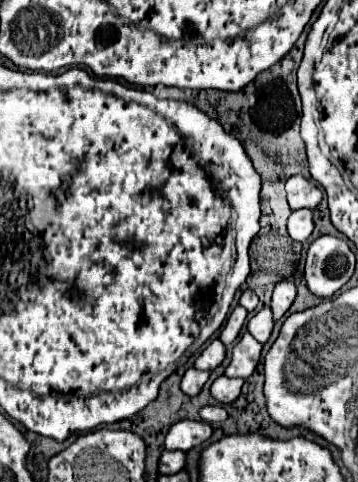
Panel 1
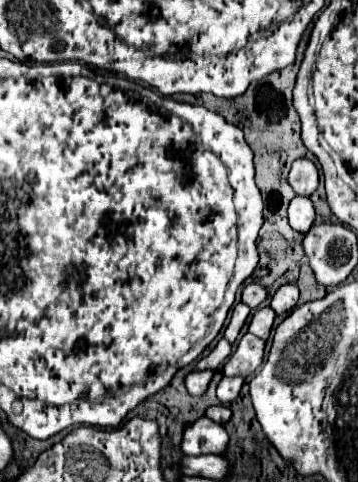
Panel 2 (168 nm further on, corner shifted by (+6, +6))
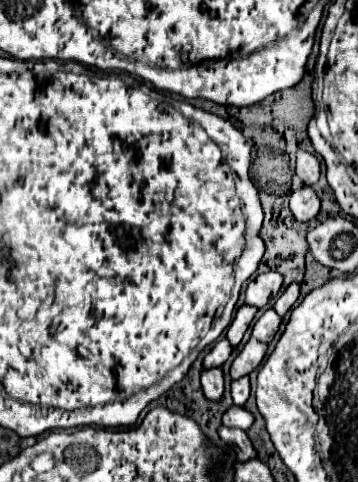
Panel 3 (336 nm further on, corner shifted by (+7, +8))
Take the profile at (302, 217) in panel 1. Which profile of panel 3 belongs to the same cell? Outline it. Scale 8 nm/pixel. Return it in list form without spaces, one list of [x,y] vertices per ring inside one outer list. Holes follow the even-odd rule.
[[[304,186],[290,194],[290,210],[298,222],[308,222],[320,212],[320,200],[310,186]]]

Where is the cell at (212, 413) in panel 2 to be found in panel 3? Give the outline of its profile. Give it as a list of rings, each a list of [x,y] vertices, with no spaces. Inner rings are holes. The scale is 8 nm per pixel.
[[[232,406],[226,414],[224,414],[224,426],[228,428],[240,428],[240,430],[248,430],[254,424],[254,414],[248,412],[242,406]]]

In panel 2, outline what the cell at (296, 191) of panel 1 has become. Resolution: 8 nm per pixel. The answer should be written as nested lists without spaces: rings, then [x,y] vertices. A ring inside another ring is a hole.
[[[299,158],[289,170],[289,184],[297,196],[311,196],[319,186],[319,174],[311,160]]]

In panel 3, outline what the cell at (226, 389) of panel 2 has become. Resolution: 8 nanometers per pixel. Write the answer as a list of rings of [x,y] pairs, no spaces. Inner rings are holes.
[[[248,376],[232,382],[232,398],[234,398],[236,406],[246,404],[246,400],[250,398],[250,378]]]

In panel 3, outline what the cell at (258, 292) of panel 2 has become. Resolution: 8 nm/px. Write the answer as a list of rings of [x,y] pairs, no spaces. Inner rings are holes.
[[[280,272],[258,274],[254,280],[250,280],[246,288],[246,304],[256,308],[266,308],[278,296],[282,280],[284,278],[280,276]]]

